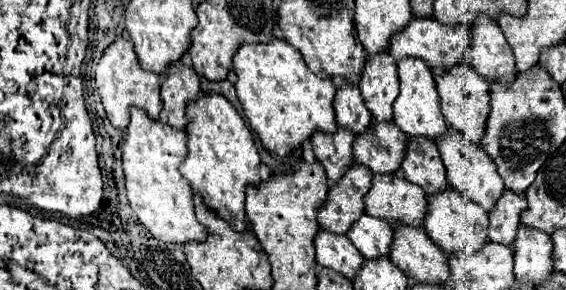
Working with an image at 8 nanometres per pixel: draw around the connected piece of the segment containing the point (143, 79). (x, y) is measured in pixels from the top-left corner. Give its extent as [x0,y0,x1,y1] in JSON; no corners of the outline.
[96,35,162,129]

